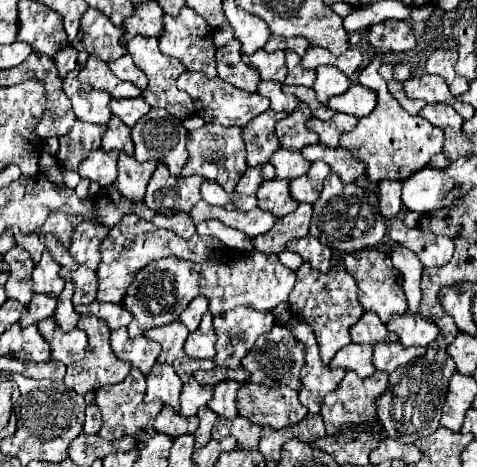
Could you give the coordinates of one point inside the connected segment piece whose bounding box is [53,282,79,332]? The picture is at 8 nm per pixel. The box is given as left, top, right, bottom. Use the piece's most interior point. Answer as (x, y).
(65, 316)

